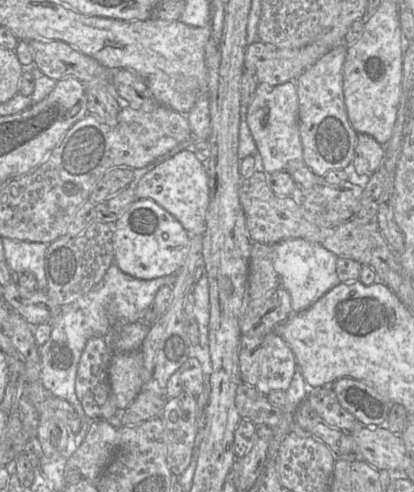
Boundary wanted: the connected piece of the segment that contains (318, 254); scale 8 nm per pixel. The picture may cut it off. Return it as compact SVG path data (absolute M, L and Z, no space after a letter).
M291 238L271 245L274 269L279 275L280 286L291 296L292 314L309 308L325 293L340 283L336 273L334 255L323 246L301 238Z

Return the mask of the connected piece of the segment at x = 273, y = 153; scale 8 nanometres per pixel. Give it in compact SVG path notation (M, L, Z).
M294 81L274 87L258 84L253 101L247 107L247 123L261 155L264 172L285 171L291 161L303 161L299 132L298 95Z

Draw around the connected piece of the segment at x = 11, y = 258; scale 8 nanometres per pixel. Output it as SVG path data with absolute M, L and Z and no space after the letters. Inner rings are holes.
M3 238L4 255L10 270L17 275L33 274L39 291L47 289L44 267L47 247L46 243Z

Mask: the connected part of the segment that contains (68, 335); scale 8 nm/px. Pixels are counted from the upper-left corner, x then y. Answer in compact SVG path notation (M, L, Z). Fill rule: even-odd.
M116 263L106 271L102 280L88 293L71 304L60 308L59 315L52 322L50 338L39 347L41 373L40 381L54 396L66 400L80 418L81 426L74 435L76 447L82 444L93 420L89 418L75 392L75 379L82 352L92 337L109 337L129 323L144 321L150 311L160 287L172 286L176 274L152 280L141 280L124 273Z

